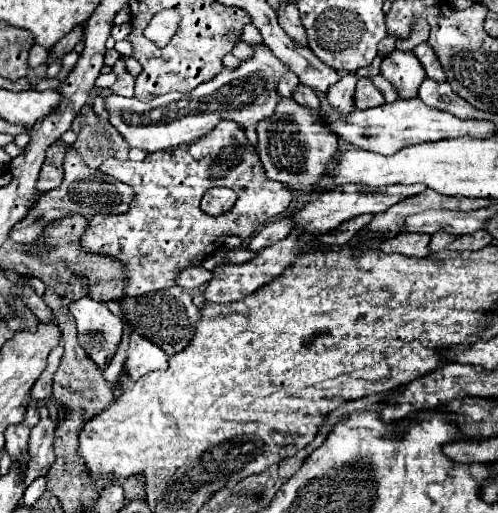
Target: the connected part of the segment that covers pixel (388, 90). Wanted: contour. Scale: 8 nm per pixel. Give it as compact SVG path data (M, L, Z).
M377 75L377 77L373 77L373 83L377 85L377 89L383 93L383 97L385 97L385 101L395 101L399 95L397 95L397 91L395 91L395 87L385 79L385 77L381 77L381 75Z

